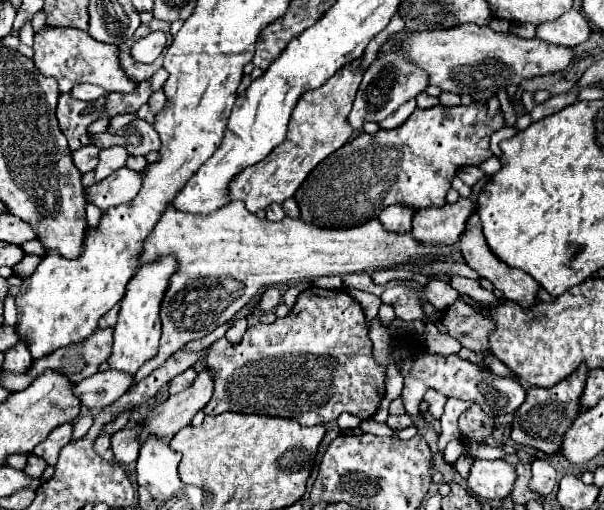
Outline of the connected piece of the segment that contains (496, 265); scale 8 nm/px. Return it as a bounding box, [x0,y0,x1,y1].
[459,227,537,307]

